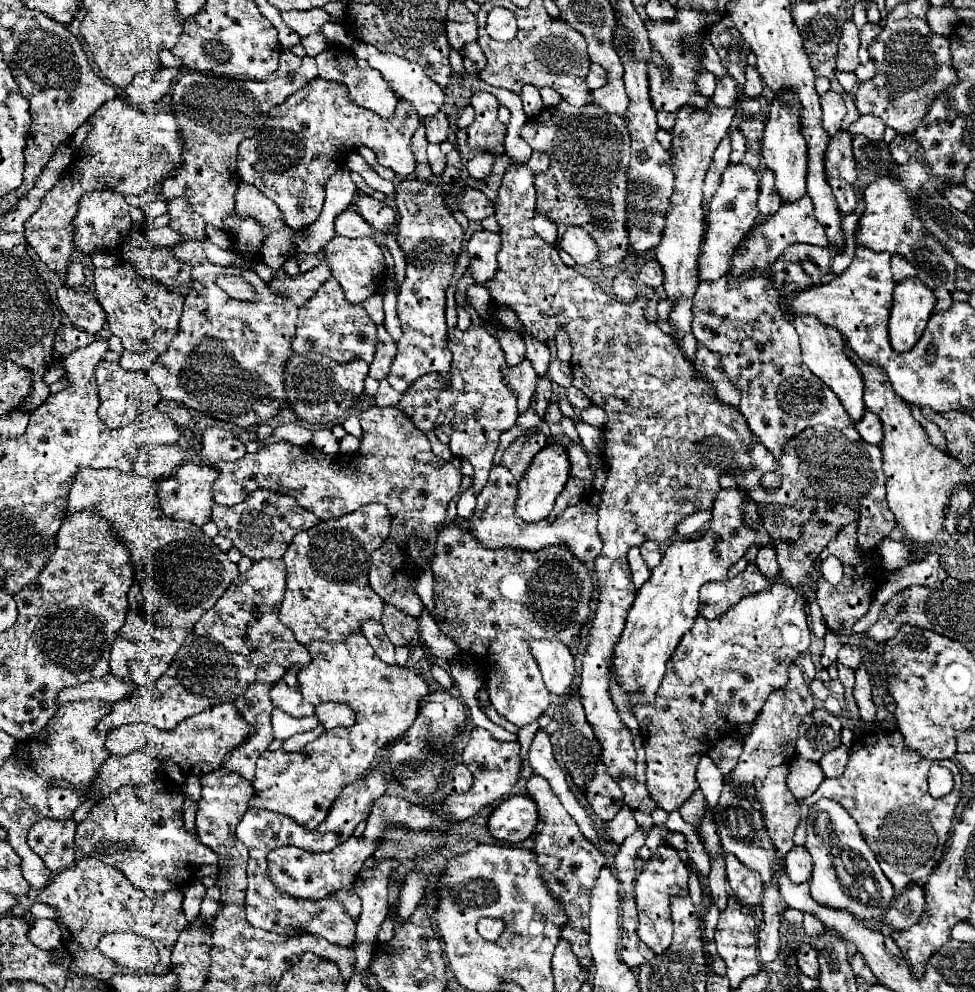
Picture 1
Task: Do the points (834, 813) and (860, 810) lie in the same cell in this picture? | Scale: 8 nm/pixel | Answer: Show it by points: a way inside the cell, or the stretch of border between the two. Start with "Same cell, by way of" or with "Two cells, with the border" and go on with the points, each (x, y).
Two cells, with the border (805, 840), (807, 840), (809, 808), (820, 799), (831, 799), (841, 804), (855, 819), (855, 822), (857, 822), (861, 829), (863, 838), (871, 849)

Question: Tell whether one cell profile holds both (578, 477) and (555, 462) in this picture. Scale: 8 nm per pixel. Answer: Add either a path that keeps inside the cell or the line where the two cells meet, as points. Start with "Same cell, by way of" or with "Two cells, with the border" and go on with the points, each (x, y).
Two cells, with the border (547, 520), (559, 494), (561, 494), (569, 479), (570, 464), (565, 452), (565, 444)

